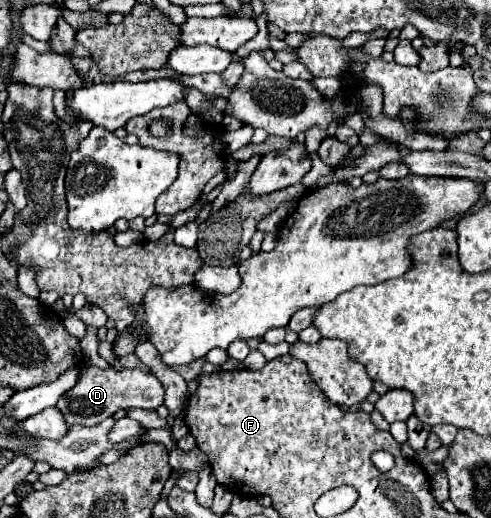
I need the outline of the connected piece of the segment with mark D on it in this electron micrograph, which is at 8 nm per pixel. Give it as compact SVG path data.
M89 364L81 370L81 378L77 378L77 386L73 386L69 394L63 394L59 398L57 408L61 410L67 426L73 426L73 424L97 426L119 408L157 410L163 404L163 398L165 398L165 388L157 380L157 376L153 376L151 372L131 370L131 368L125 368L123 372L115 372L113 368L99 370L97 366Z

